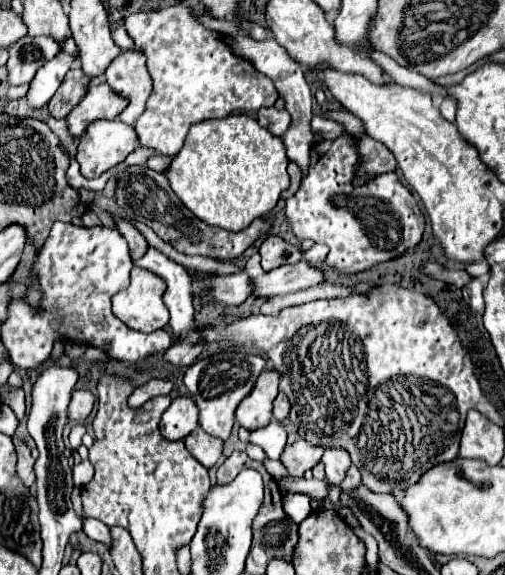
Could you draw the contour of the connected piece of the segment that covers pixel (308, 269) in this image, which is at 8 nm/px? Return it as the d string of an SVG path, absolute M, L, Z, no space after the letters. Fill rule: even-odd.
M255 253L249 257L245 265L245 271L251 275L255 283L255 289L253 289L255 297L271 299L271 297L295 293L295 291L301 291L301 289L307 289L307 287L313 287L325 281L323 271L303 259L295 265L283 265L269 273L261 269L260 261L260 254Z

